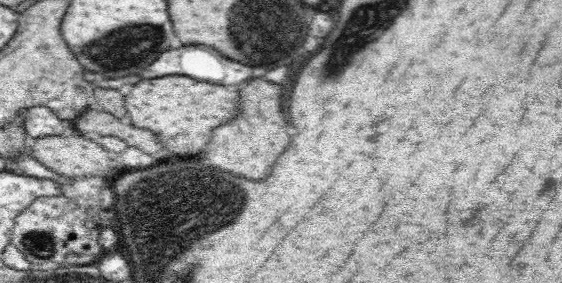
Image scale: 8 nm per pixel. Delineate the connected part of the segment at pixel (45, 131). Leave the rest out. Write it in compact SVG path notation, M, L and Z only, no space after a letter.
M43 106L29 108L23 114L23 129L29 142L51 135L66 135L72 130L62 125L62 118L57 117L51 109Z

